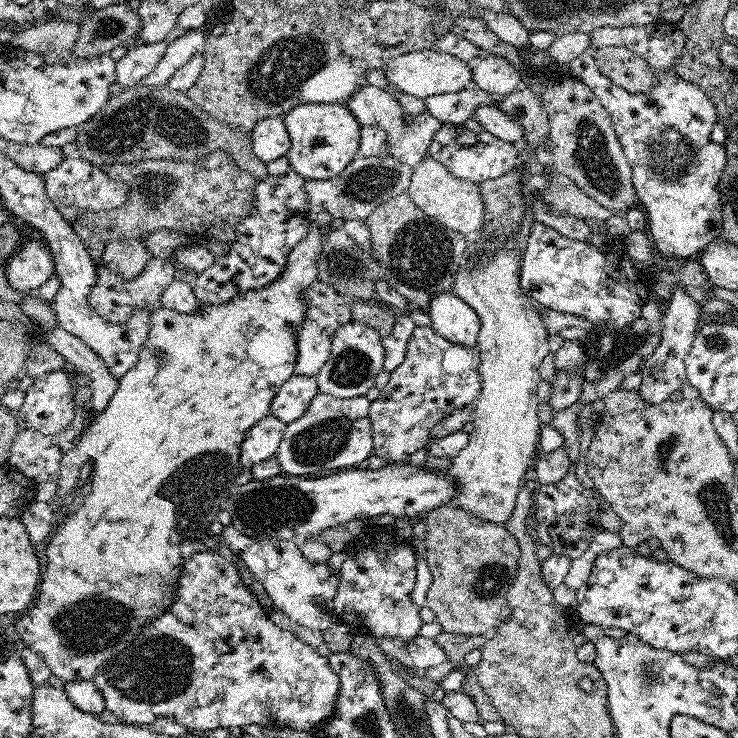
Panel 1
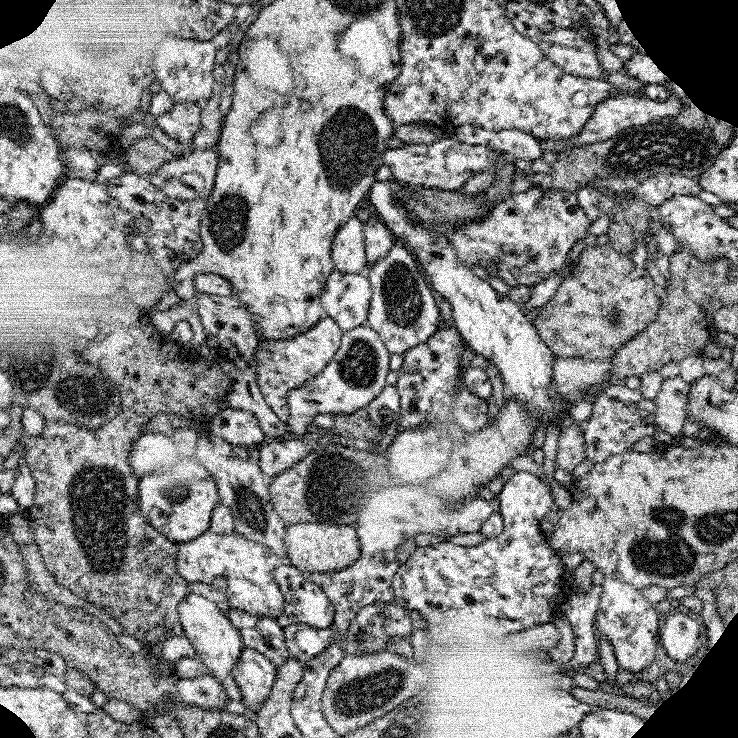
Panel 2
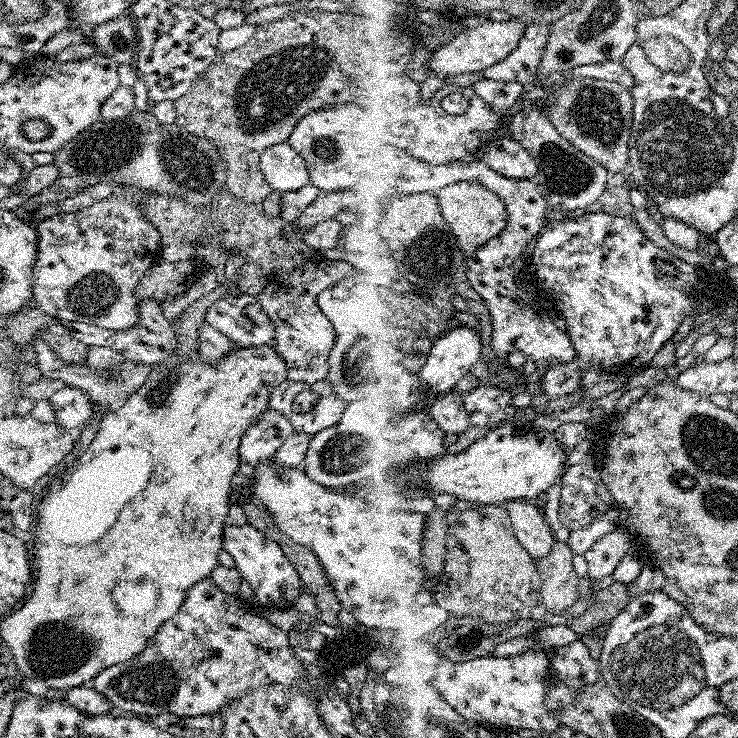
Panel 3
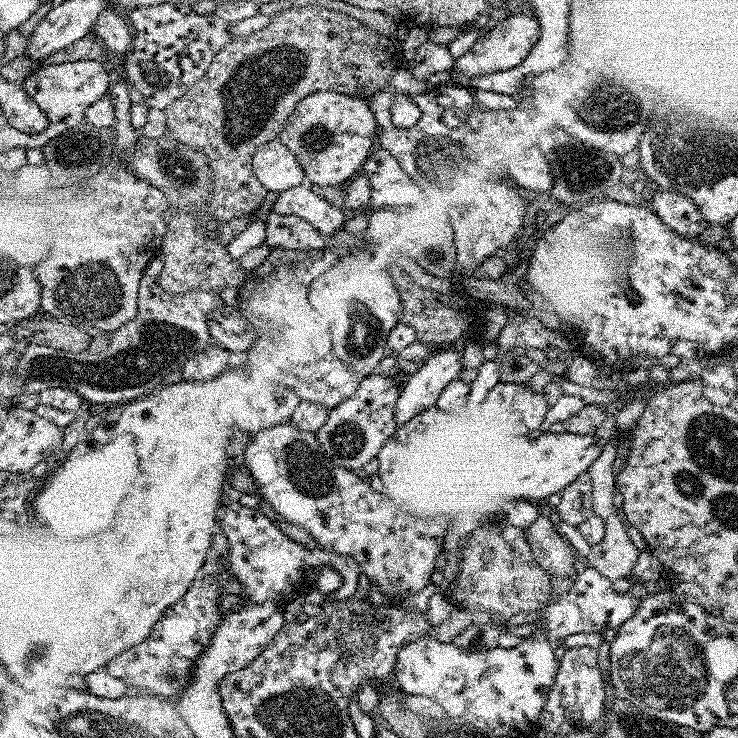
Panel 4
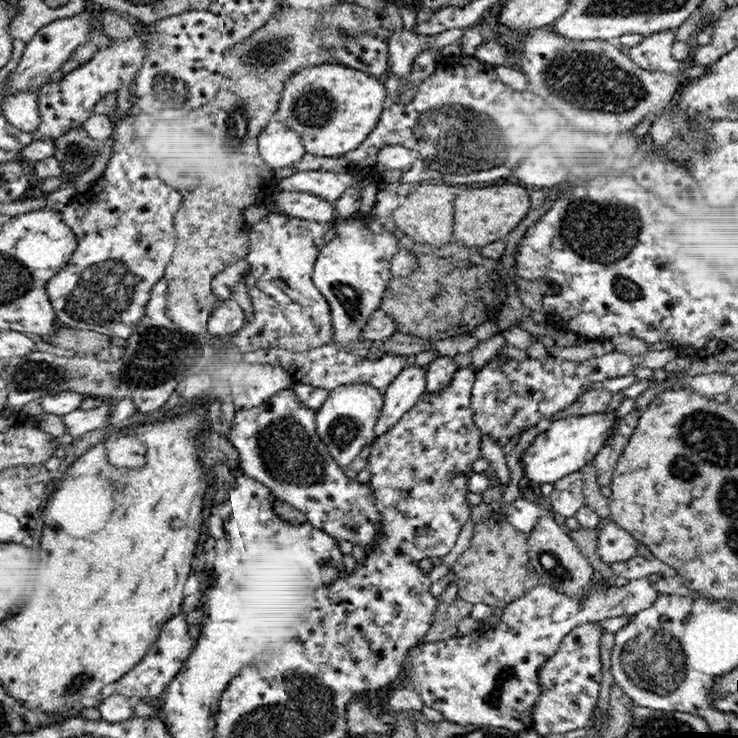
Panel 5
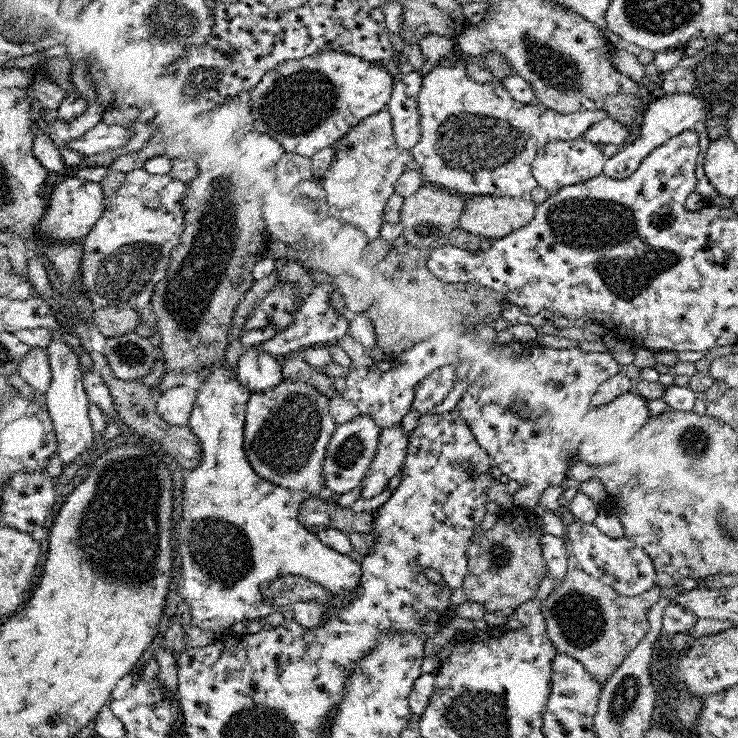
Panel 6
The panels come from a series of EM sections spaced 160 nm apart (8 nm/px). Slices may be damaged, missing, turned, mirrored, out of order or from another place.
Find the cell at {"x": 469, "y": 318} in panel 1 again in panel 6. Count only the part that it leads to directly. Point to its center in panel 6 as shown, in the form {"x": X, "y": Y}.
{"x": 392, "y": 450}

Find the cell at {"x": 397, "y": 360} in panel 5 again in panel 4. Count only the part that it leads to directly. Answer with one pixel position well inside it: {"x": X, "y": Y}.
{"x": 328, "y": 383}

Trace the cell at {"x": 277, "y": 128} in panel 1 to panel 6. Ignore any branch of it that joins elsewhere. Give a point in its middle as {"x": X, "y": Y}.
{"x": 258, "y": 152}

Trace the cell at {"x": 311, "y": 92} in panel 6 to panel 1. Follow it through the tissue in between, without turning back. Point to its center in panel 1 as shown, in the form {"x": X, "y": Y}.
{"x": 324, "y": 136}

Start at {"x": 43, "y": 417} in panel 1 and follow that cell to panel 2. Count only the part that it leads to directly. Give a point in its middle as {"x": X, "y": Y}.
{"x": 183, "y": 124}

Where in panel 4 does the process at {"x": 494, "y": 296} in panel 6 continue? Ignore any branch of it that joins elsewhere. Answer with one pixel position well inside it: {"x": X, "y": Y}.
{"x": 438, "y": 318}

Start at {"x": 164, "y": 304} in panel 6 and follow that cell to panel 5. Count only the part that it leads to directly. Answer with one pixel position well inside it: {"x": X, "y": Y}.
{"x": 225, "y": 113}

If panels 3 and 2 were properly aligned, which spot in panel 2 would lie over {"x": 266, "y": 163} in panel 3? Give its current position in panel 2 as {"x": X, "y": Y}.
{"x": 141, "y": 442}

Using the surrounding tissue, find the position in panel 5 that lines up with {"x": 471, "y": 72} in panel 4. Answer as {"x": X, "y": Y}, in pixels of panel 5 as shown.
{"x": 476, "y": 51}

